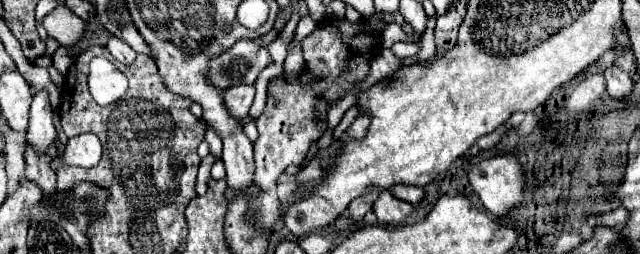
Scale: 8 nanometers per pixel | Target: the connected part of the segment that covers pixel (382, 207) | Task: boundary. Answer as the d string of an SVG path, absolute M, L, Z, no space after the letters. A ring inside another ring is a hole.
M382 191L374 203L374 213L378 217L378 223L392 225L392 227L404 223L404 219L412 213L412 209L414 207L410 203L392 197L388 191Z

